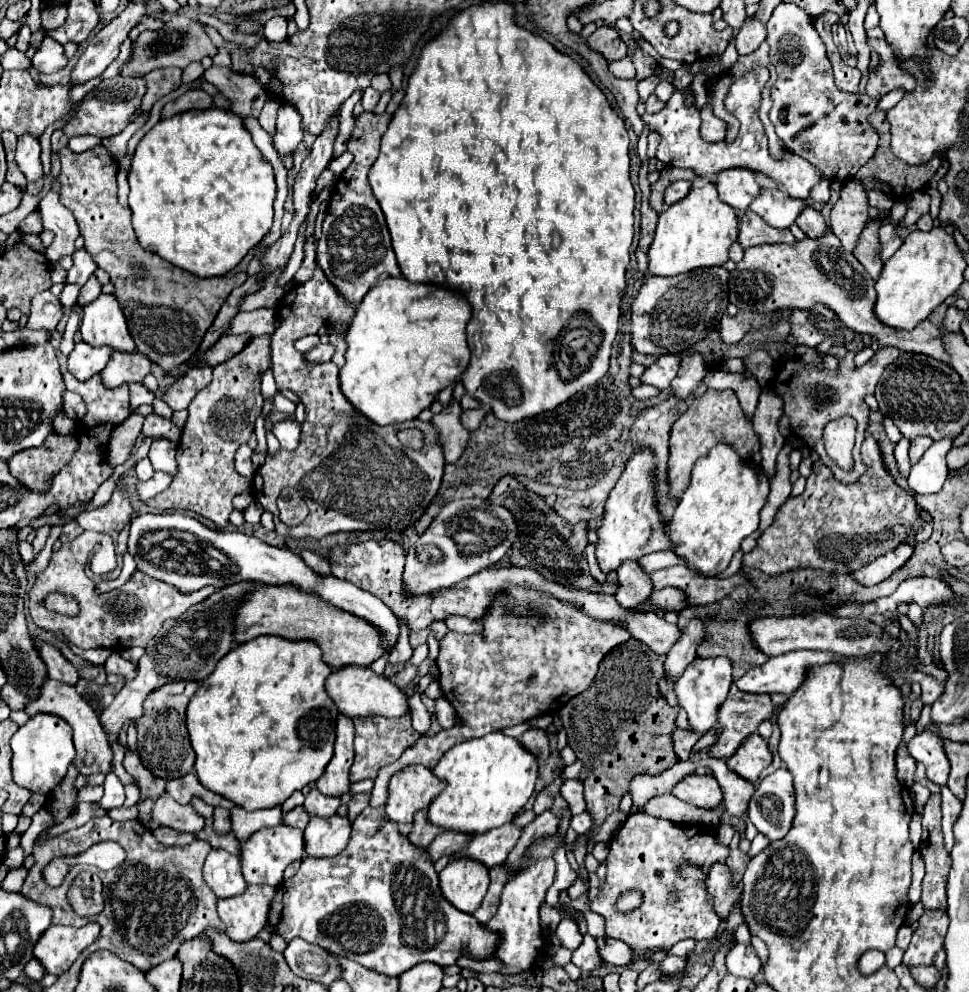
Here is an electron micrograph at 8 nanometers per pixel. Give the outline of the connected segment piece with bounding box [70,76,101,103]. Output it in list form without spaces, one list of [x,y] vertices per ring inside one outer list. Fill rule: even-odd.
[[[100,76],[97,78],[94,78],[93,80],[90,80],[89,82],[86,82],[85,84],[79,85],[79,86],[73,86],[70,91],[70,99],[76,103],[80,101],[84,96],[89,93],[93,88],[96,88],[99,83],[101,82]]]

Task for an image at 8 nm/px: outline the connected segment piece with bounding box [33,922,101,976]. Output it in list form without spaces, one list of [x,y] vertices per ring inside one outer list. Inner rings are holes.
[[[89,922],[81,928],[49,926],[33,948],[33,958],[41,962],[47,974],[61,976],[77,956],[99,936],[99,924]]]

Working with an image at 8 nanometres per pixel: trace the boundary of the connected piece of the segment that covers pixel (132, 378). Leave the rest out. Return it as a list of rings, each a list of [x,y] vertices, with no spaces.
[[[113,352],[109,364],[101,370],[105,388],[117,388],[129,382],[141,382],[151,372],[153,362],[139,352]]]

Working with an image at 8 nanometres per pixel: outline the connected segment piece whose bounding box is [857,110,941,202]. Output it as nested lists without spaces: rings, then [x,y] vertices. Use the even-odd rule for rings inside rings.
[[[875,110],[873,116],[869,116],[869,122],[873,124],[873,128],[877,128],[877,134],[881,134],[881,140],[879,140],[879,148],[877,148],[873,160],[869,160],[869,164],[865,164],[865,168],[861,168],[861,172],[857,172],[857,178],[863,180],[865,190],[881,190],[885,196],[889,196],[895,202],[909,200],[913,192],[927,186],[929,178],[937,172],[937,168],[941,164],[941,156],[933,156],[929,162],[925,162],[921,166],[909,166],[909,164],[905,164],[903,160],[897,160],[891,154],[891,148],[889,148],[889,122],[885,118],[885,112]]]

